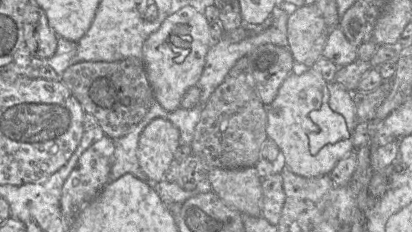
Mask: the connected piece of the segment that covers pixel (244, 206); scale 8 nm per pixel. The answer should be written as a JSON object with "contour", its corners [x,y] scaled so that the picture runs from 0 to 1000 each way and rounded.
{"contour":[[[619,720],[597,724],[510,724],[502,767],[512,789],[515,823],[551,884],[590,927],[636,927],[636,767]]]}

